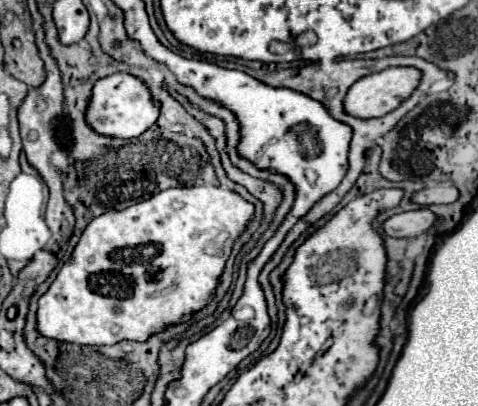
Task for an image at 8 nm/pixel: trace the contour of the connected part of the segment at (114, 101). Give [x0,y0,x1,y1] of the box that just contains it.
[88,72,160,138]

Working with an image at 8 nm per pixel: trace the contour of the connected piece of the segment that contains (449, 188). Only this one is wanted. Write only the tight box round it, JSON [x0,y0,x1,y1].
[414,184,460,206]

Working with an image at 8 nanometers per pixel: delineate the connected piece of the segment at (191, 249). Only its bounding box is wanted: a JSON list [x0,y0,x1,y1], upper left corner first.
[38,186,254,346]

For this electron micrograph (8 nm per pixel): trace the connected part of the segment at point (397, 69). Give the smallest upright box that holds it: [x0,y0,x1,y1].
[344,66,422,118]

